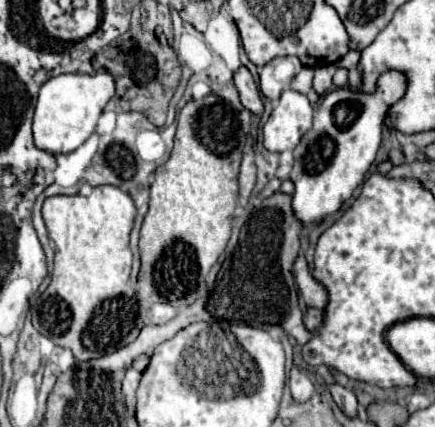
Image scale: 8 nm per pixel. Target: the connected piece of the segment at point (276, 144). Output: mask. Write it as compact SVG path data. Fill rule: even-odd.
M285 90L263 126L263 144L269 152L293 150L311 128L313 108L305 94Z

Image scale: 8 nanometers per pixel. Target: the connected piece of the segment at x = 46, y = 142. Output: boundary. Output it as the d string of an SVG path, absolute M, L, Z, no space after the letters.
M97 70L93 76L89 76L89 74L61 74L61 76L55 76L55 78L47 80L41 86L39 100L37 100L37 106L35 106L35 116L33 116L35 146L39 150L49 152L49 154L73 152L95 132L97 120L99 120L105 104L111 100L113 94L115 94L115 84L113 84L113 76L107 70Z

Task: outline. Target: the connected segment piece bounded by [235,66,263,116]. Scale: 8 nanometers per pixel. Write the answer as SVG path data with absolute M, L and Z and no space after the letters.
M241 66L237 72L235 72L235 86L241 94L241 104L243 108L247 108L251 114L257 114L261 116L263 114L263 102L261 102L261 94L259 94L259 88L257 84L253 82L249 70L245 66Z

